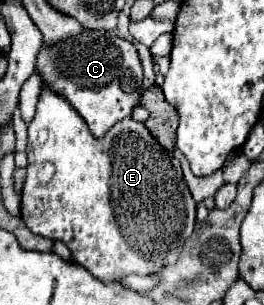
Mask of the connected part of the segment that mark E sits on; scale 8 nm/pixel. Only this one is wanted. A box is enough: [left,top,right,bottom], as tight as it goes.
[22,86,196,284]

